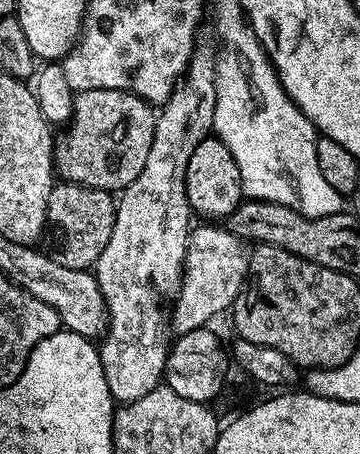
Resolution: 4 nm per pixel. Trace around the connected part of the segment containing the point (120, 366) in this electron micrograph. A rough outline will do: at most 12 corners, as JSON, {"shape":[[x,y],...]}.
{"shape":[[214,51],[160,107],[95,267],[117,404],[162,385],[161,286],[191,233],[187,160],[213,129]]}

